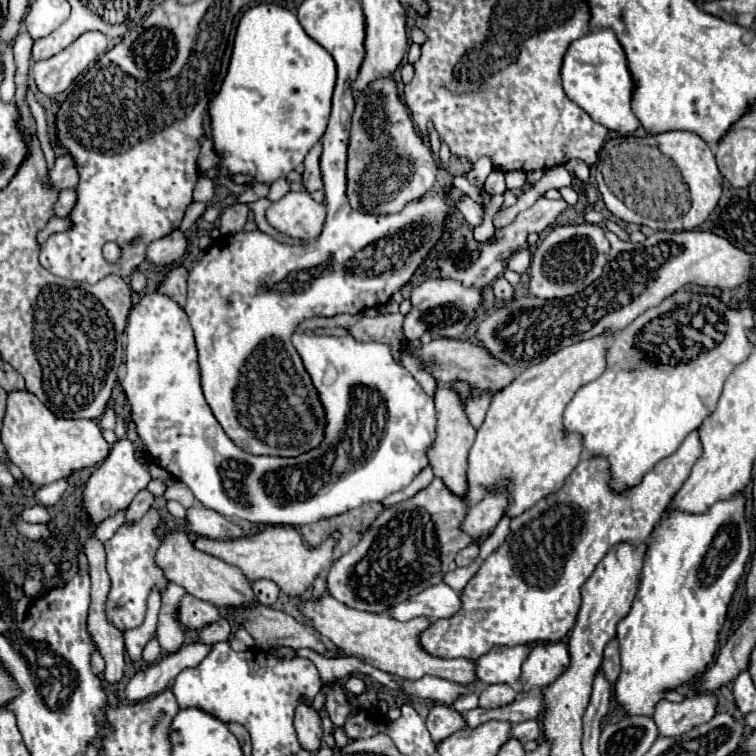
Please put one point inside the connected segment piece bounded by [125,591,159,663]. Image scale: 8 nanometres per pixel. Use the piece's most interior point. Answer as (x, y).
(135, 639)

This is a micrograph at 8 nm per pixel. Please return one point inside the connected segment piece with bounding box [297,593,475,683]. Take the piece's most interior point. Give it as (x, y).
(393, 646)

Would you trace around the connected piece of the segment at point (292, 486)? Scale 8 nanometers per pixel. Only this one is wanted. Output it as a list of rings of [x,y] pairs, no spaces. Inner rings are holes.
[[[149,293],[139,299],[127,319],[127,373],[121,381],[133,409],[137,433],[145,441],[151,459],[169,471],[177,481],[185,483],[197,501],[205,507],[225,515],[239,517],[249,523],[265,525],[307,525],[325,517],[347,513],[363,503],[381,503],[395,491],[407,487],[417,473],[427,465],[427,451],[435,441],[437,417],[435,405],[421,389],[415,377],[395,361],[391,347],[379,341],[355,341],[349,333],[343,337],[307,335],[295,331],[291,343],[303,359],[313,385],[319,391],[325,407],[325,441],[299,457],[251,457],[241,451],[221,429],[211,413],[203,391],[197,365],[197,349],[193,329],[185,309],[163,293]]]

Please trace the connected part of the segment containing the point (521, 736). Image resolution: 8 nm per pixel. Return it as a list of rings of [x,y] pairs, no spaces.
[[[523,721],[523,723],[517,723],[513,729],[511,729],[511,735],[515,739],[519,739],[521,743],[527,743],[527,741],[535,741],[541,737],[541,723],[539,721]]]

